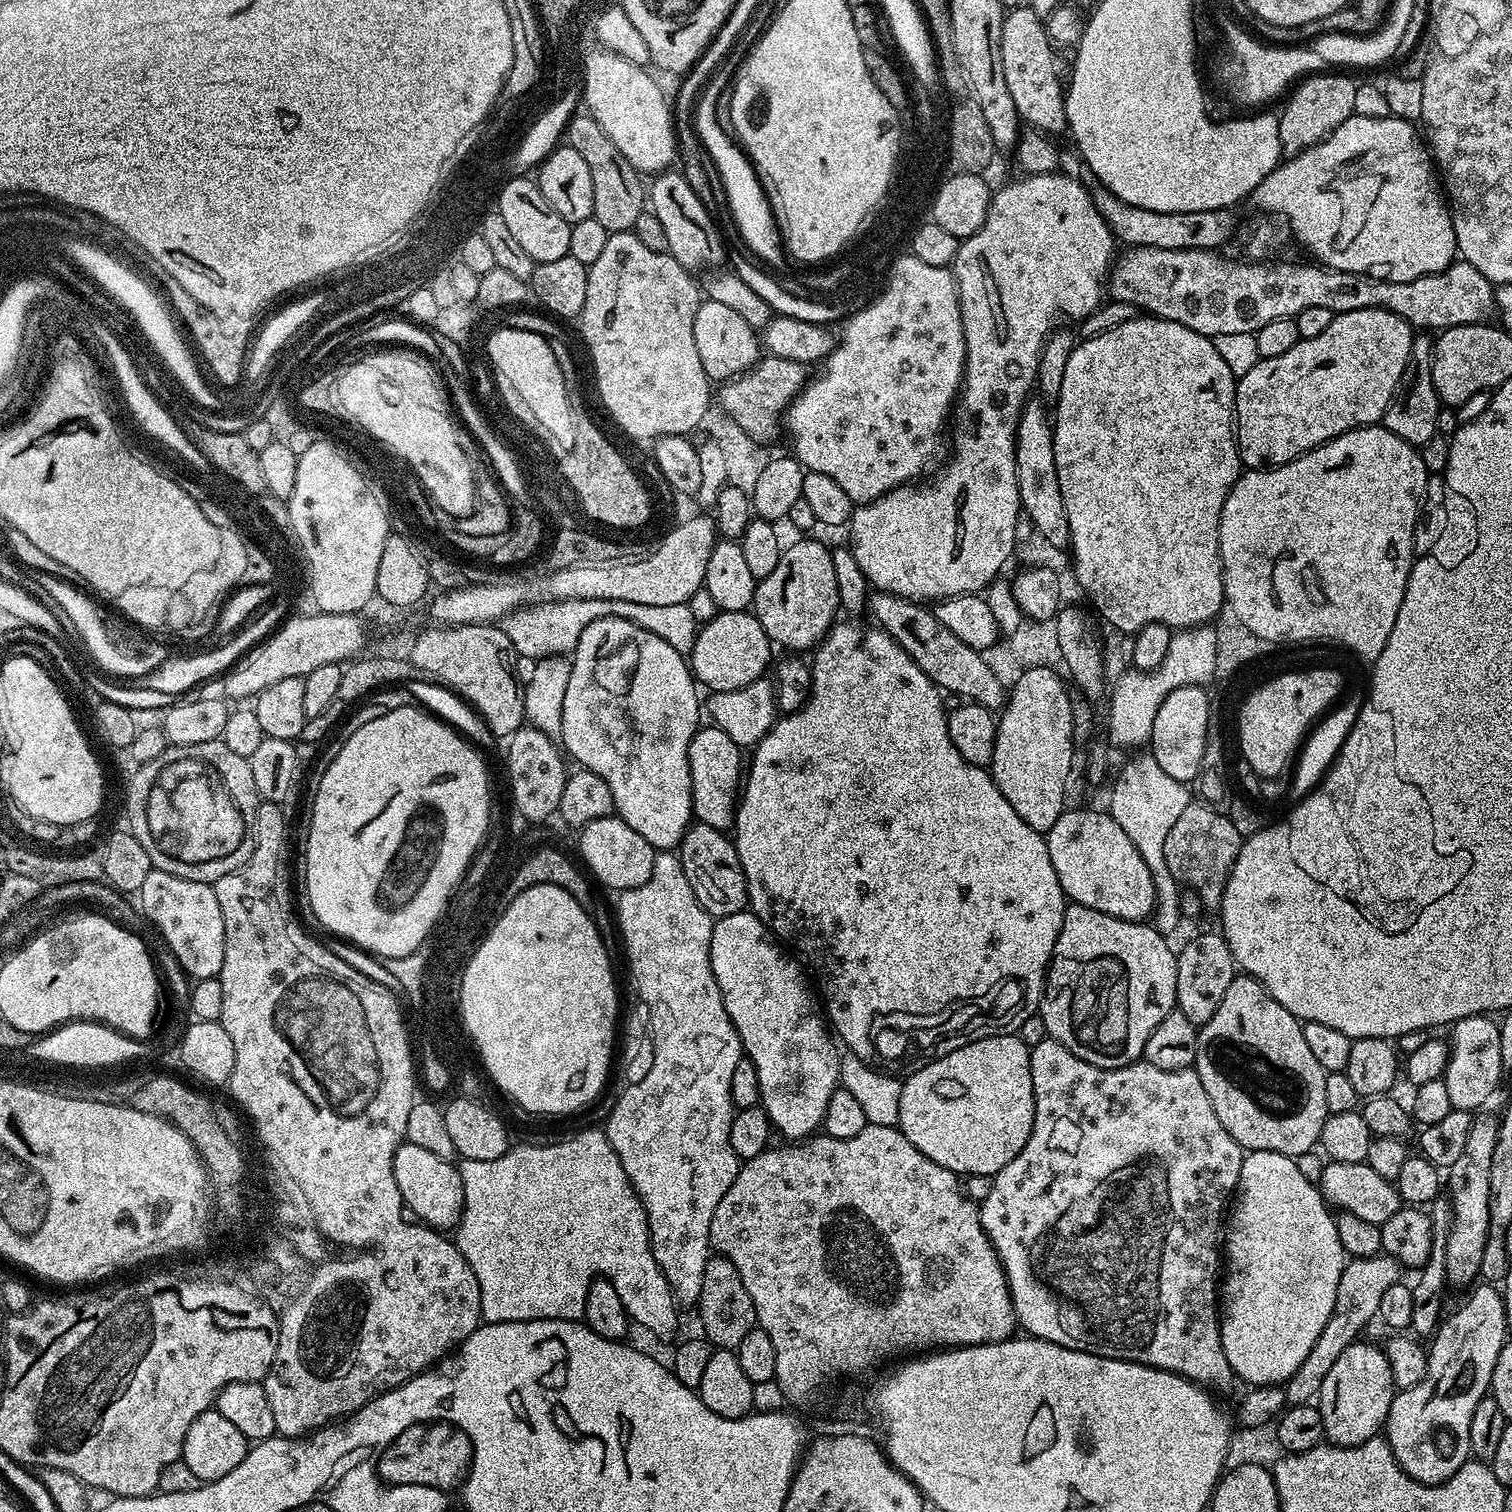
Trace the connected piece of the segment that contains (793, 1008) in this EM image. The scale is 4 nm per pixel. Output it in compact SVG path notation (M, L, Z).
M750 910L719 917L713 923L708 949L710 966L714 970L718 990L722 990L726 1014L730 1014L730 1022L734 1022L743 1055L754 1062L760 1087L760 1104L770 1118L773 1129L779 1135L781 1132L789 1136L787 1139L792 1142L813 1135L823 1125L830 1098L838 1089L841 1053L836 1052L837 1041L817 1001L816 1004L812 1001L812 992L800 973L801 965L796 965L787 956L789 953L774 939L768 925Z

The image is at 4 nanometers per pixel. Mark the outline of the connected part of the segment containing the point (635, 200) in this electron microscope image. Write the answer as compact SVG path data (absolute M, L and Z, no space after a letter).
M587 114L573 115L568 121L566 144L567 147L578 150L590 170L590 186L594 186L591 217L597 219L609 234L633 231L638 218L646 210L646 184L640 181L643 180L641 173L630 166L630 162L626 162L626 154L622 154L622 150L618 150L618 146L610 142L606 130L602 130L596 119Z

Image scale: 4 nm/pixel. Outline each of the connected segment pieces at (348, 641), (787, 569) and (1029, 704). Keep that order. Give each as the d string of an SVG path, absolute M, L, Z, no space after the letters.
M313 611L313 616L296 616L285 619L280 627L275 629L263 642L256 645L251 652L236 661L230 669L230 673L225 677L228 684L227 694L232 696L235 692L241 691L249 698L259 696L266 686L272 686L282 678L290 676L305 676L310 670L318 670L318 666L323 664L340 664L353 659L361 651L364 644L364 628L361 617L347 612L321 612Z
M800 538L797 544L792 544L781 551L778 558L778 566L774 566L771 574L766 574L756 585L756 597L752 599L751 611L758 618L762 630L766 630L768 639L773 645L784 647L793 653L803 653L803 648L815 649L823 641L824 637L837 623L838 609L840 608L840 595L838 594L838 582L834 574L834 562L829 545L819 544L812 538Z
M1052 666L1032 669L1010 688L1007 701L996 721L996 737L994 738L994 754L990 771L998 790L1002 790L1002 798L1014 806L1018 818L1026 822L1034 830L1048 833L1050 826L1058 822L1058 818L1066 811L1064 791L1070 788L1068 776L1072 773L1072 757L1074 741L1072 738L1072 701L1068 696L1060 676Z

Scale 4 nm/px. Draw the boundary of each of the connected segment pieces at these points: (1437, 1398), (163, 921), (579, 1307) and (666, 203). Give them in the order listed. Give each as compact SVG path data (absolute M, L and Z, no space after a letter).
M1503 1307L1460 1308L1431 1337L1426 1374L1418 1386L1397 1391L1388 1411L1386 1439L1398 1466L1423 1484L1441 1484L1469 1460L1470 1418L1492 1387L1494 1362L1509 1339Z
M154 870L146 874L146 882L142 882L140 892L143 915L156 923L157 930L164 935L163 943L176 955L181 969L196 980L219 977L226 934L215 887Z
M588 1128L585 1132L576 1132L569 1140L560 1140L557 1144L520 1144L509 1147L502 1158L490 1158L486 1162L477 1160L459 1161L460 1177L464 1187L464 1209L460 1215L460 1223L454 1229L456 1249L466 1258L470 1270L474 1270L474 1278L480 1287L480 1318L483 1323L514 1322L526 1320L572 1320L583 1321L586 1310L586 1294L593 1280L601 1276L609 1280L618 1290L618 1298L622 1298L622 1306L629 1317L636 1320L648 1332L656 1336L668 1336L681 1323L682 1316L676 1313L678 1305L658 1262L654 1262L652 1243L648 1233L646 1210L634 1190L634 1186L626 1178L626 1170L622 1170L622 1162L618 1162L618 1154L614 1154L614 1146L610 1146L607 1131Z
M666 170L653 180L655 181L648 188L650 210L656 215L658 222L662 222L662 230L666 230L668 255L689 270L697 270L696 268L712 270L723 265L720 263L724 260L726 244L721 237L720 229L710 218L706 206L698 202L698 194L694 194L683 173L678 170Z

